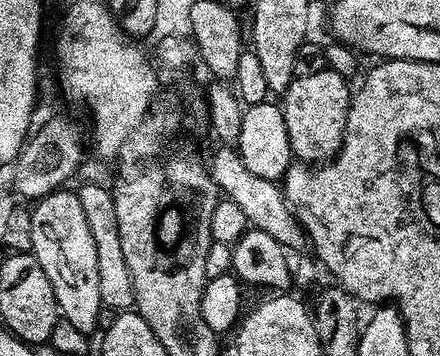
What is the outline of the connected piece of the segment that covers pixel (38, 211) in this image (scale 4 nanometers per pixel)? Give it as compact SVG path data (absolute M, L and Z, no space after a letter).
M62 187L34 202L32 215L32 249L37 263L45 267L49 283L53 283L53 295L57 295L59 312L69 319L82 333L94 334L99 321L101 306L97 291L97 247L93 247L93 235L89 223L85 223L85 211L81 211L78 192Z

